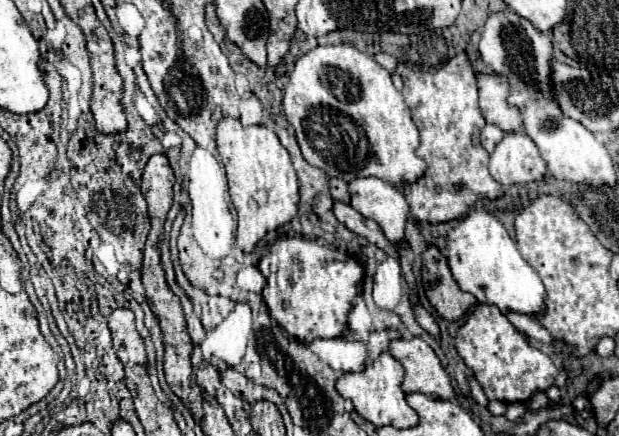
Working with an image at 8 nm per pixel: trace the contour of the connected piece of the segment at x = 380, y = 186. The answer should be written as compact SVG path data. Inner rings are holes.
M356 178L350 182L352 208L380 224L390 242L404 238L404 226L410 218L410 206L404 192L380 178Z

